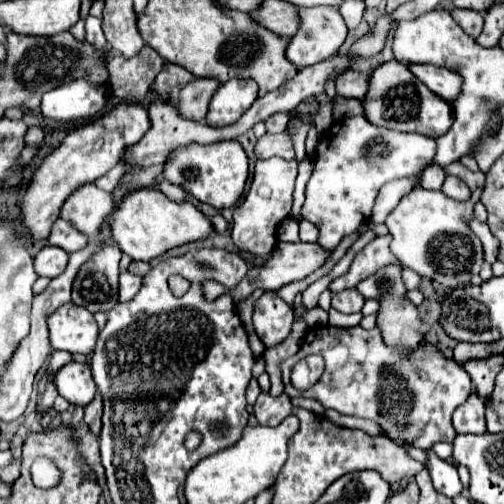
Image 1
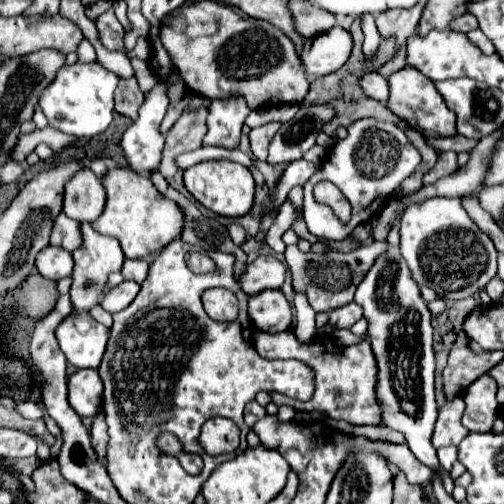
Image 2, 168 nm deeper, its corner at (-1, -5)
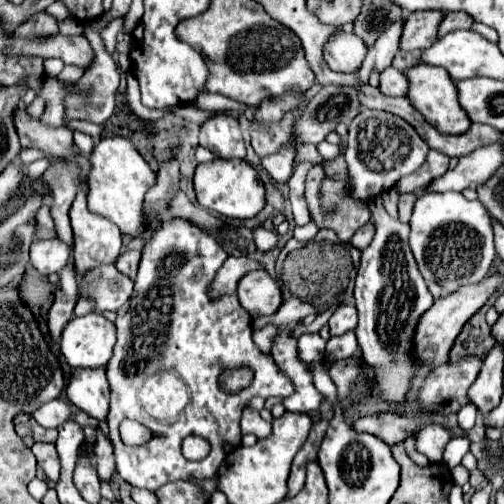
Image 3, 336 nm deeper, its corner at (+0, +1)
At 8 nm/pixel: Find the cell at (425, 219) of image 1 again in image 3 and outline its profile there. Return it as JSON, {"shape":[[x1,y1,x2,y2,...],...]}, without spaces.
{"shape":[[457,191,427,193,415,201,409,221,409,245,425,281,435,281,445,293,479,283,495,259,493,229,481,201,469,201]]}

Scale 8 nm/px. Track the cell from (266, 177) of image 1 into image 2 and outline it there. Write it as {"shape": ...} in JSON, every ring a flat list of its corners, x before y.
{"shape":[[304,159,290,163,288,169,284,171,282,179,278,181,278,187,276,187,276,201,278,201,278,205,286,201,288,191,290,191,292,187,304,185,304,183,316,173,316,169,318,169,316,163,308,163,308,161]]}

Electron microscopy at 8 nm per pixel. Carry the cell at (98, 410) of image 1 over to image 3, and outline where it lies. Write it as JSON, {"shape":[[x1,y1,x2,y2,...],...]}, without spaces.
{"shape":[[99,429,97,439,93,443,95,453,95,467,101,481,111,481,111,475,115,473,115,461,113,461,113,445,107,439,107,435]]}

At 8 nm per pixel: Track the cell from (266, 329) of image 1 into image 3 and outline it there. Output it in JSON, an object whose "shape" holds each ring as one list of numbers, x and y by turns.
{"shape":[[267,271,247,273,239,281,237,295,241,305,253,319,273,315,281,307,281,287]]}

